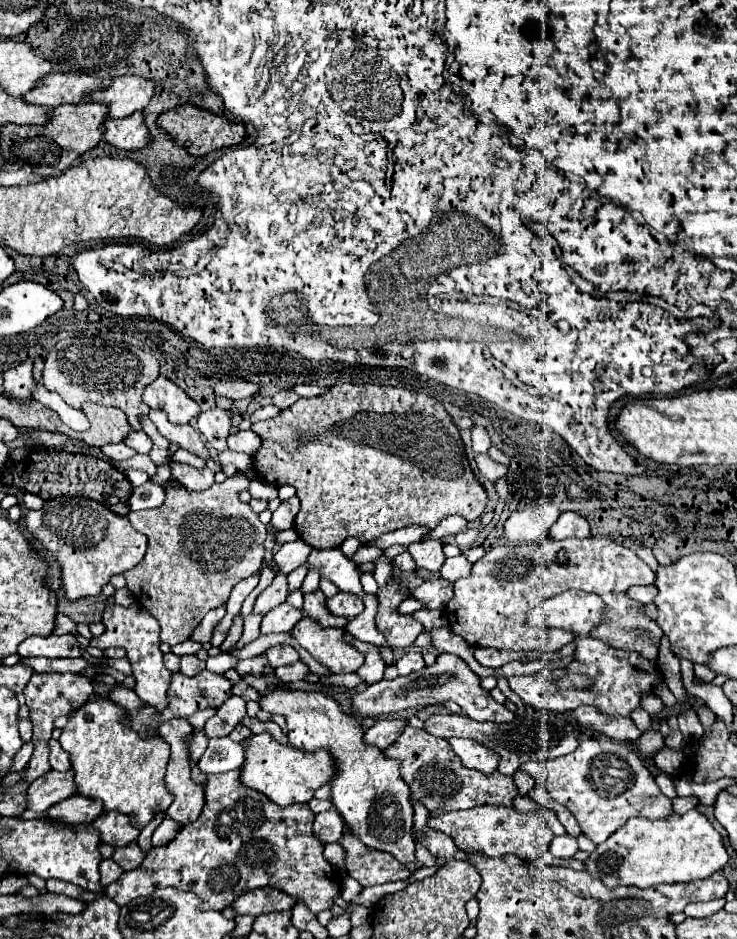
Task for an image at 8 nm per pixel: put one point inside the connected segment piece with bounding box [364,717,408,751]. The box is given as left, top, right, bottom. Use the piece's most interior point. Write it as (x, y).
(384, 733)

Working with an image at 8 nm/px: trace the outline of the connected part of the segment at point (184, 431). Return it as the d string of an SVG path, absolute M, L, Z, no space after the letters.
M152 409L148 413L148 417L170 443L178 443L178 445L182 445L182 449L186 449L194 455L200 455L204 459L210 459L210 451L206 449L198 429L194 429L192 425L174 425L168 421L168 415L158 409Z

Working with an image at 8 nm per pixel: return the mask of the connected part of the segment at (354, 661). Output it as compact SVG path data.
M304 617L292 629L296 641L332 673L356 673L364 655L344 641L344 629L322 627L316 619Z

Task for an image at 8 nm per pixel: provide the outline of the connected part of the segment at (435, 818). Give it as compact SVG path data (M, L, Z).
M480 805L474 809L430 815L428 827L452 837L456 847L466 853L480 853L486 857L516 855L524 861L538 859L544 851L548 851L554 839L552 829L548 829L546 821L540 819L540 811L538 813L518 813L514 807L504 807L504 805Z

